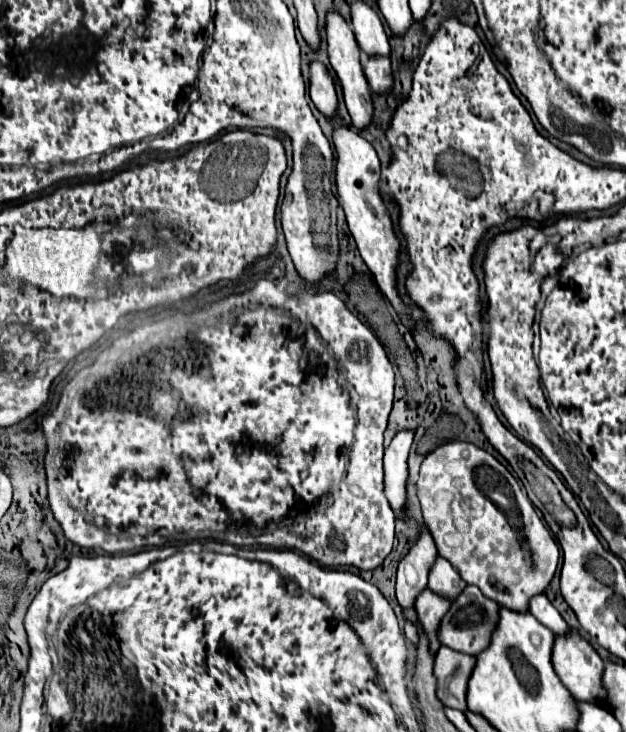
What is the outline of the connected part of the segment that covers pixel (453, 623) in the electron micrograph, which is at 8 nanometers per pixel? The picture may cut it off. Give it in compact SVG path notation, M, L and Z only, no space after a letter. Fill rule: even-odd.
M466 586L466 590L456 598L456 602L450 606L448 614L440 624L440 632L438 632L440 642L458 652L476 656L490 646L498 620L500 620L500 606L494 600L488 600L476 586Z

